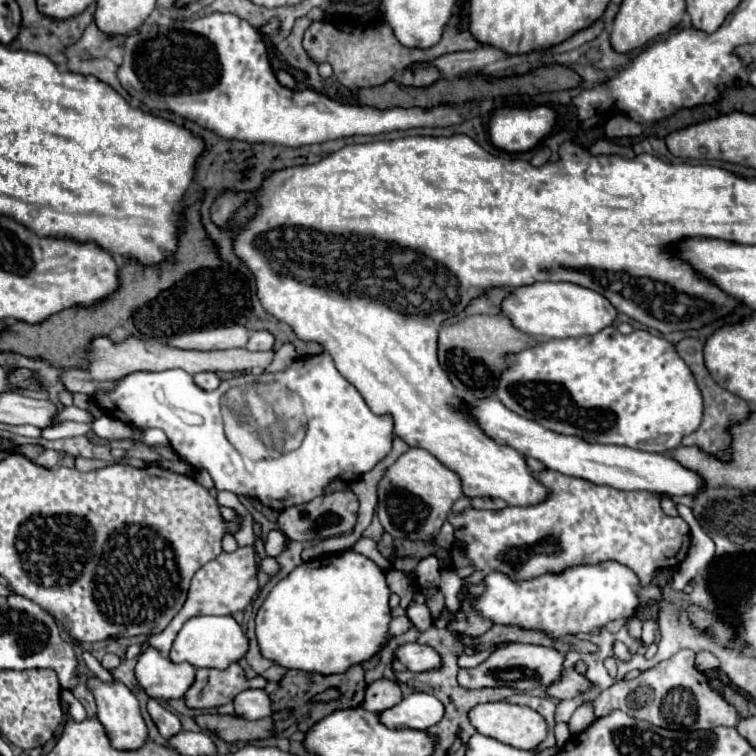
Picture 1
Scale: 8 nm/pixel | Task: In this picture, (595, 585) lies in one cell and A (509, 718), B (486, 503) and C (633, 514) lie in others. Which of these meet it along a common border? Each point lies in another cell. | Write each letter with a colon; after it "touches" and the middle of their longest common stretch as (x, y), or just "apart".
A: apart
B: apart
C: touches (561, 572)

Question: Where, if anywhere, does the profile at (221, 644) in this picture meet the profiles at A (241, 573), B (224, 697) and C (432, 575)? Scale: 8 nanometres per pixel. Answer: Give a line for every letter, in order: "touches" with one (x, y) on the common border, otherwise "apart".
A: touches (189, 619)
B: touches (216, 667)
C: apart

